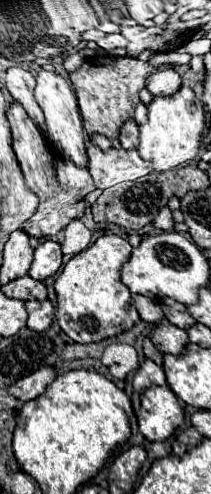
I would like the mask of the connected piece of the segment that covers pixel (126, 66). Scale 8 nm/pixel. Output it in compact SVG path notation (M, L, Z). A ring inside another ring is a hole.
M95 55L85 59L83 65L71 73L71 85L75 89L83 127L89 135L101 133L109 139L119 137L119 131L125 121L133 119L133 111L139 103L139 91L145 87L145 81L151 73L173 69L175 65L159 65L153 67L147 61L139 61L135 57L111 57L111 55Z

